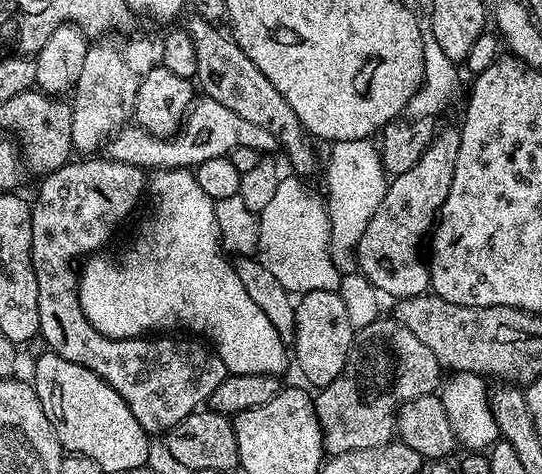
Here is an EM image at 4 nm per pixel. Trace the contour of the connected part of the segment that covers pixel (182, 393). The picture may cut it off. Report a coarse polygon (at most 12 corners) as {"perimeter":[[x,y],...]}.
{"perimeter":[[94,155],[30,211],[45,348],[88,367],[147,434],[199,412],[228,370],[170,335],[105,337],[74,261],[105,250],[148,185]]}

